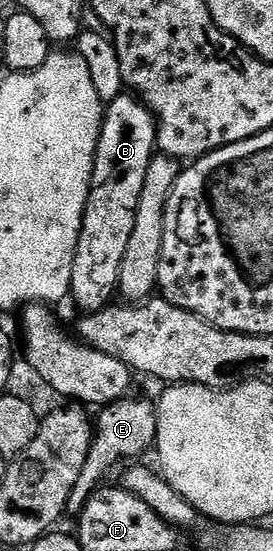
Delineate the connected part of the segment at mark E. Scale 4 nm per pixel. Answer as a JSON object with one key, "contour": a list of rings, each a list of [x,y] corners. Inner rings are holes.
{"contour":[[[127,397],[115,403],[108,403],[97,412],[94,444],[90,446],[90,456],[84,465],[84,473],[80,473],[80,481],[76,481],[76,489],[72,489],[72,497],[66,506],[71,516],[82,514],[86,502],[99,490],[103,482],[101,479],[109,473],[110,467],[116,466],[121,459],[137,460],[134,459],[137,455],[142,455],[149,447],[151,450],[155,446],[158,438],[158,408],[151,400],[149,403],[146,399],[134,398]]]}

